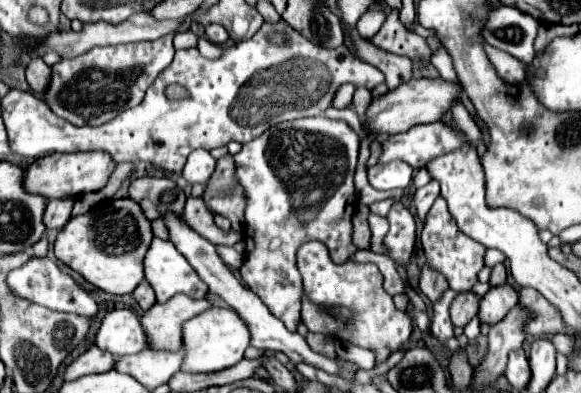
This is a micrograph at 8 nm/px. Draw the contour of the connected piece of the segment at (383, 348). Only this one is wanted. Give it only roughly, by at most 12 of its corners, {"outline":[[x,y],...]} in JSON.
{"outline":[[321,241],[299,247],[307,297],[345,305],[339,335],[375,352],[375,366],[409,341],[371,263],[333,263]]}

